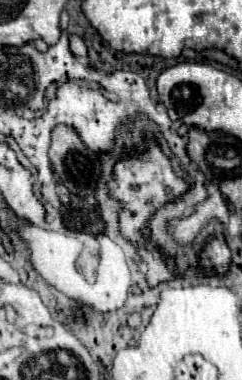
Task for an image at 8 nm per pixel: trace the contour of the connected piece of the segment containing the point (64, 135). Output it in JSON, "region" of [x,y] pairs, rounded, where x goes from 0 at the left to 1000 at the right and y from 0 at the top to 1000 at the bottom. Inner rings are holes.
{"region":[[[236,329],[219,339],[219,371],[202,413],[252,482],[326,518],[393,508],[417,466],[417,429],[335,371],[326,350],[285,329]]]}

